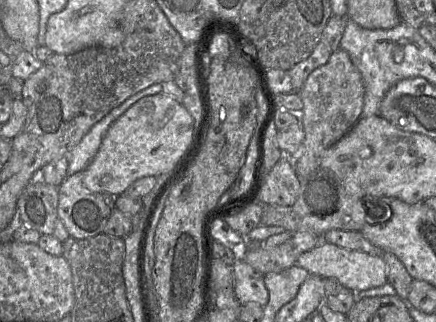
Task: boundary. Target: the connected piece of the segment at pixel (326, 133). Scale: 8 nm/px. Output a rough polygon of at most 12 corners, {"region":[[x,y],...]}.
{"region":[[339,48],[298,93],[297,176],[361,118],[365,87]]}

